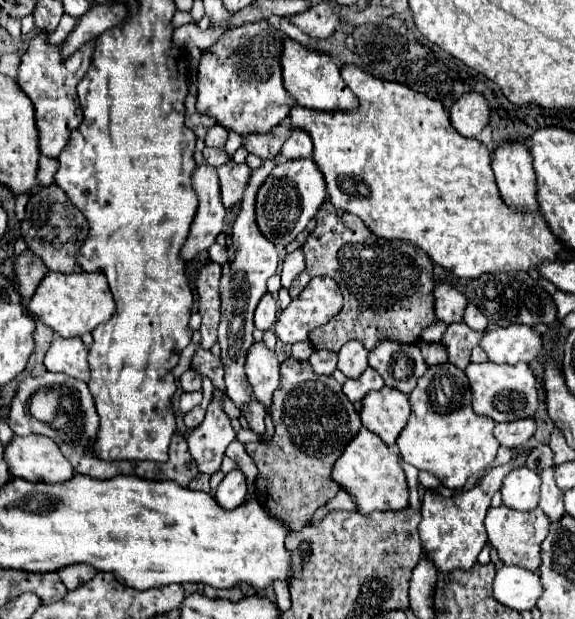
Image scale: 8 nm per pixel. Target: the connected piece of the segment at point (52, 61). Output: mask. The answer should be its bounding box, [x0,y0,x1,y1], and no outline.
[18,31,96,157]

